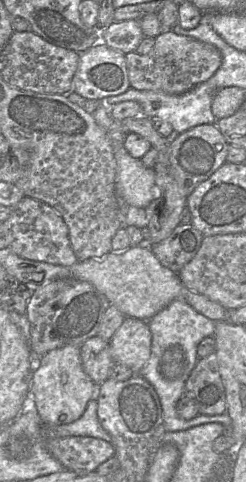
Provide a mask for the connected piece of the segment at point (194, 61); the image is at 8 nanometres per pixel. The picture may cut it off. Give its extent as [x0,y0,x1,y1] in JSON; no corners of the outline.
[125,30,222,95]

